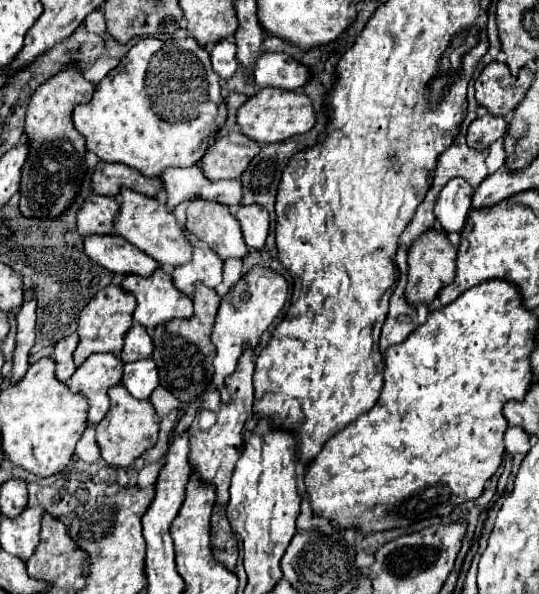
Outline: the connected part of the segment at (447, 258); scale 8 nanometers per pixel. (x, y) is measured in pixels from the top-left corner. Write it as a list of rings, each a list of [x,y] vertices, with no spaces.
[[[430,227],[418,239],[414,239],[408,251],[408,285],[406,285],[406,299],[414,305],[430,303],[436,299],[438,291],[446,287],[456,277],[456,247],[450,243],[444,231],[436,231]]]

